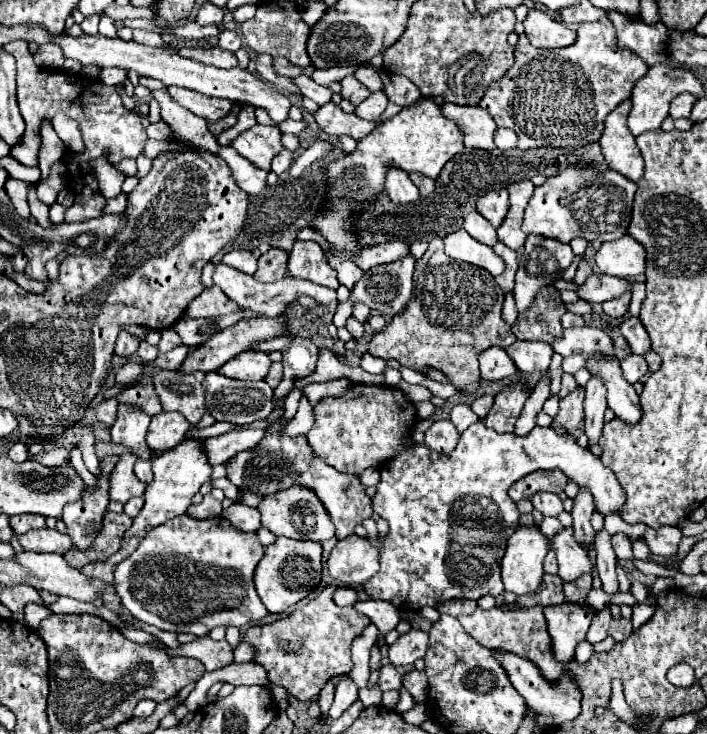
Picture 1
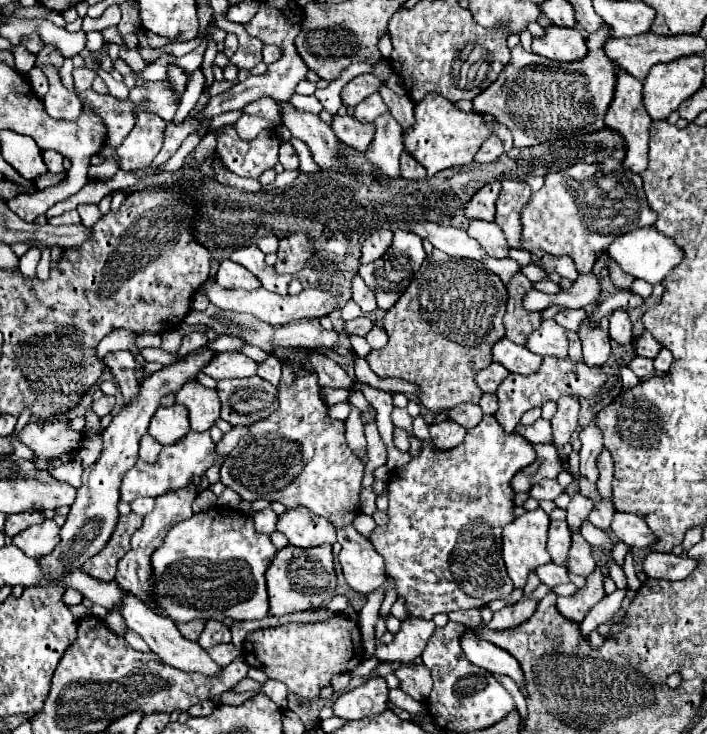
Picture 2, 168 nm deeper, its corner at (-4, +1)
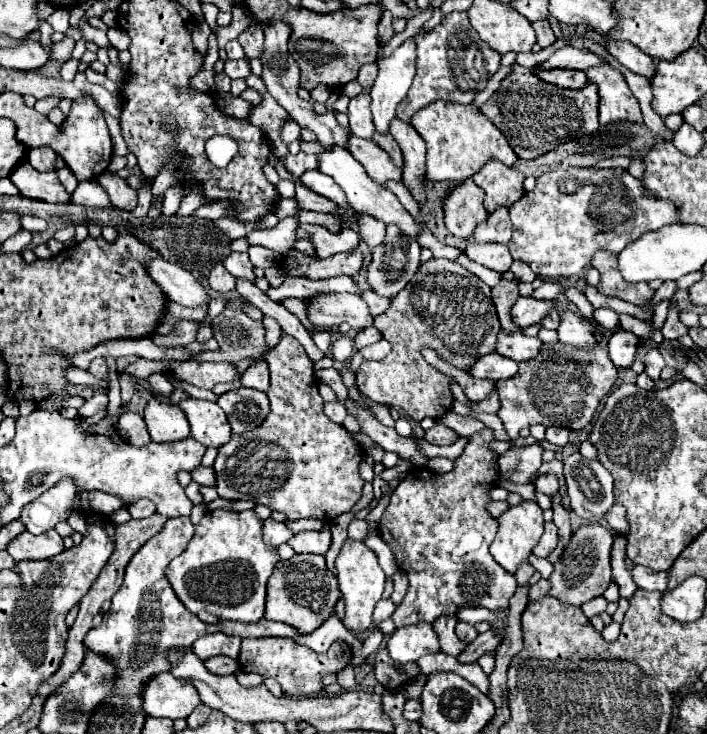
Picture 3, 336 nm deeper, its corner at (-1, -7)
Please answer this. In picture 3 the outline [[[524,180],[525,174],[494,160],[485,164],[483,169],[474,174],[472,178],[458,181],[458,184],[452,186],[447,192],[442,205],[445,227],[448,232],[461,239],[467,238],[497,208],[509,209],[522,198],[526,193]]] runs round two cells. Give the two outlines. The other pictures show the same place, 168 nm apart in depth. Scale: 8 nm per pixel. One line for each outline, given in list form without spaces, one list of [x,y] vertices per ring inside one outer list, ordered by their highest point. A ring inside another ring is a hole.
[[[498,160],[485,164],[482,170],[473,175],[472,180],[483,190],[483,207],[488,215],[499,207],[509,209],[526,193],[525,174],[499,163]]]
[[[472,178],[458,181],[443,200],[445,227],[452,236],[464,239],[487,220],[483,207],[484,193]]]

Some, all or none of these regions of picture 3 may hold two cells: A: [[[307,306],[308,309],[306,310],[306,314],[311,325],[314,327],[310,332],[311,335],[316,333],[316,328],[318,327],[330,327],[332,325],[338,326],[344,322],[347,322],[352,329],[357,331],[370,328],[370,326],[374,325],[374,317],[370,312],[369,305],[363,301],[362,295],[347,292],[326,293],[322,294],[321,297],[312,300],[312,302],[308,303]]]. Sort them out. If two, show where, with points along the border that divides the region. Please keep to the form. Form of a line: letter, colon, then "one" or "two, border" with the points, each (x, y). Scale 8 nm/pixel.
A: one

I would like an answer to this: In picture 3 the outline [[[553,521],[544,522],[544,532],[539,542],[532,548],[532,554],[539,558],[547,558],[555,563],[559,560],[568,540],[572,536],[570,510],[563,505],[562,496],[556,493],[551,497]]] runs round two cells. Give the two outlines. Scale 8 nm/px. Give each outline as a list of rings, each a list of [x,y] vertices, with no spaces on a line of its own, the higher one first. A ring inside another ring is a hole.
[[[556,493],[551,497],[551,508],[553,509],[553,524],[558,529],[558,539],[554,551],[550,552],[549,556],[546,556],[549,562],[555,563],[559,560],[565,546],[567,546],[568,540],[572,536],[571,522],[569,521],[570,510],[563,505],[562,496]]]
[[[553,521],[544,522],[544,532],[540,536],[539,542],[532,548],[532,554],[539,558],[546,558],[550,552],[554,551],[558,539],[558,529]]]

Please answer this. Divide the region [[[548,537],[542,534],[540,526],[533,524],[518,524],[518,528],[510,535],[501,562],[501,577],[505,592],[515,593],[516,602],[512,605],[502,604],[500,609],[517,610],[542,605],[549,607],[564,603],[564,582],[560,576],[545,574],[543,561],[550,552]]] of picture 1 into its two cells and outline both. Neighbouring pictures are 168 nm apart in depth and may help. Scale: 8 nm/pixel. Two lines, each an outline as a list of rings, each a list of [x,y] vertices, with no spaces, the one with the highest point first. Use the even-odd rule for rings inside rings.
[[[535,522],[527,525],[518,524],[518,528],[507,540],[501,562],[501,577],[505,592],[515,593],[516,596],[525,596],[538,590],[545,575],[543,561],[550,549],[548,537],[542,534],[539,525]]]
[[[545,574],[542,584],[534,593],[529,593],[525,596],[517,596],[516,602],[512,605],[502,604],[500,609],[517,610],[527,609],[530,607],[542,605],[549,607],[564,603],[565,596],[563,591],[564,582],[560,576]]]

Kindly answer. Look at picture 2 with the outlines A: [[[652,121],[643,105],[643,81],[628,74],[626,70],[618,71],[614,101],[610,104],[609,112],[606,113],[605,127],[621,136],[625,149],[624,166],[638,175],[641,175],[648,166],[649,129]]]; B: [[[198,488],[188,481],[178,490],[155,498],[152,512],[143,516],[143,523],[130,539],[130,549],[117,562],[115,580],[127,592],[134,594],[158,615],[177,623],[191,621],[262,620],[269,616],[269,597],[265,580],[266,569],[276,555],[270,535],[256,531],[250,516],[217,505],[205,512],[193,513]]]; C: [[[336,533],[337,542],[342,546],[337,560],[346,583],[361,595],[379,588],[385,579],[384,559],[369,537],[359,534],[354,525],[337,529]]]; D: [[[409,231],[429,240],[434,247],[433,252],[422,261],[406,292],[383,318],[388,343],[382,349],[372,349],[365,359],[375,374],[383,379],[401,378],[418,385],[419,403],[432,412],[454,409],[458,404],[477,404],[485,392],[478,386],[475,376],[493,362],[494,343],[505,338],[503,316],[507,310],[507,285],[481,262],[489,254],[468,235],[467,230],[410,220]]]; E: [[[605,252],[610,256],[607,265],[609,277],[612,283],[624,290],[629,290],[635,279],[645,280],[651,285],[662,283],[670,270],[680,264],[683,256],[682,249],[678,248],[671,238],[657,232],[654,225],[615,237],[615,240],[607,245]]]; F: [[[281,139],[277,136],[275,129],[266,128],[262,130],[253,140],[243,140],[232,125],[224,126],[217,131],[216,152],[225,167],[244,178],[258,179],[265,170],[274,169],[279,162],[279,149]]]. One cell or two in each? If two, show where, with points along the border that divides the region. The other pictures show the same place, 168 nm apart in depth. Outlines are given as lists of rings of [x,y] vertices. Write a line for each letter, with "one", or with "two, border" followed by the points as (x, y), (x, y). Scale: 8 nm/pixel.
A: one
B: two, border (193, 514), (178, 521), (165, 534), (162, 541), (150, 554), (150, 600), (161, 614)
C: one
D: two, border (434, 248), (436, 247), (455, 258), (471, 258), (480, 261)
E: two, border (610, 259), (623, 270), (634, 279)
F: one

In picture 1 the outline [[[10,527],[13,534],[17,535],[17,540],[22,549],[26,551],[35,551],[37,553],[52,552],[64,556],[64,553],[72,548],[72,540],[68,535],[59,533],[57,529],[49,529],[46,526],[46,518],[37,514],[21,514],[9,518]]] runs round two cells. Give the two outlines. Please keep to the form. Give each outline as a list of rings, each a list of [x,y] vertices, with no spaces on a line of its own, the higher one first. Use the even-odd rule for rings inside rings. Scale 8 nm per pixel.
[[[21,514],[9,518],[13,534],[22,535],[32,529],[42,529],[46,526],[46,518],[37,514]]]
[[[48,527],[32,529],[22,535],[17,535],[17,540],[22,545],[22,549],[37,553],[52,552],[64,556],[64,553],[73,547],[68,535]]]

